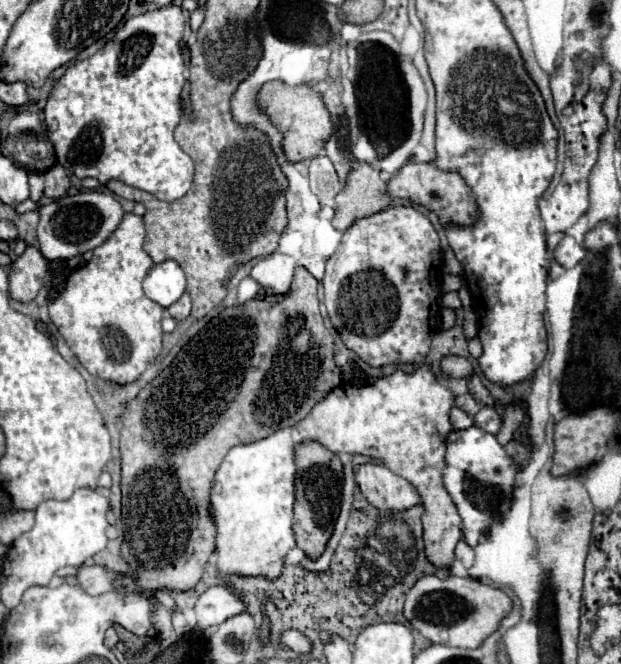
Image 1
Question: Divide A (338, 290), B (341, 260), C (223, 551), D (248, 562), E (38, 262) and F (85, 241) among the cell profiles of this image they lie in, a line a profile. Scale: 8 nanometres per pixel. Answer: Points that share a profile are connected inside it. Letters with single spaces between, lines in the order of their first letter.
A B
C D
E
F

